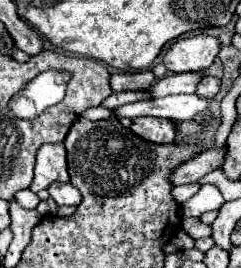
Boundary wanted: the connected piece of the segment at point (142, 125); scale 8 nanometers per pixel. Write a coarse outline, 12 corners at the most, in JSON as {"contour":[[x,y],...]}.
{"contour":[[137,117],[131,131],[153,143],[173,143],[175,123]]}

